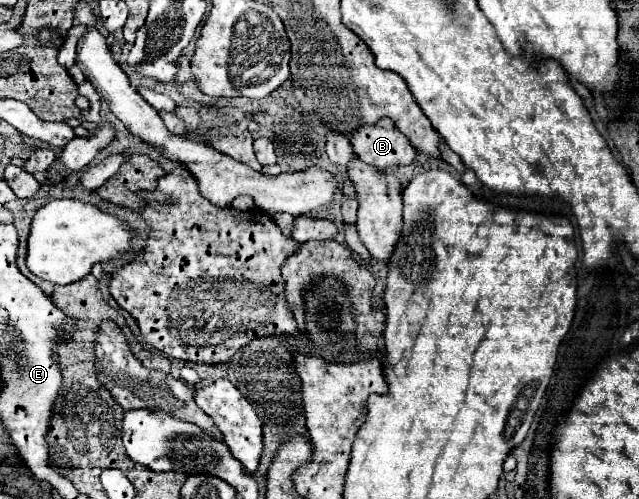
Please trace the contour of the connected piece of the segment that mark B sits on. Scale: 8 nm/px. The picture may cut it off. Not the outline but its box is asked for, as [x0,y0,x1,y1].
[351,119,415,171]

